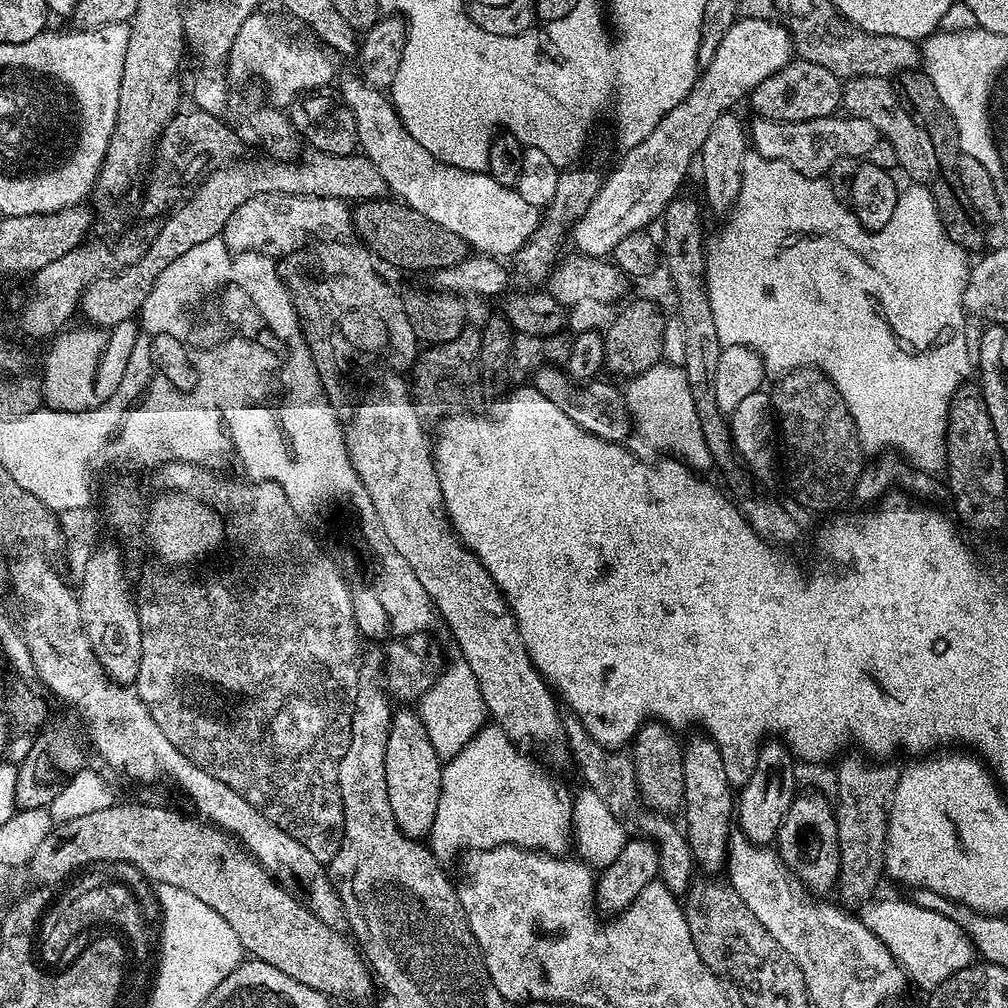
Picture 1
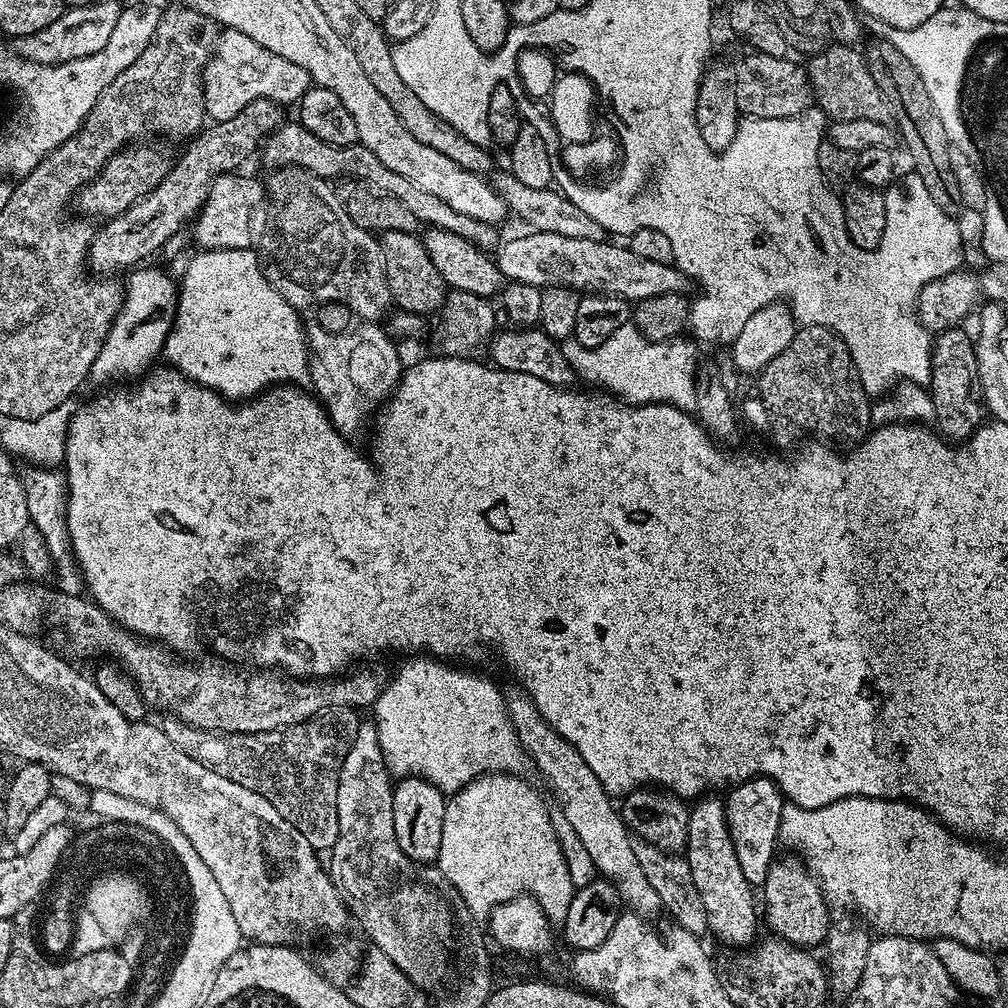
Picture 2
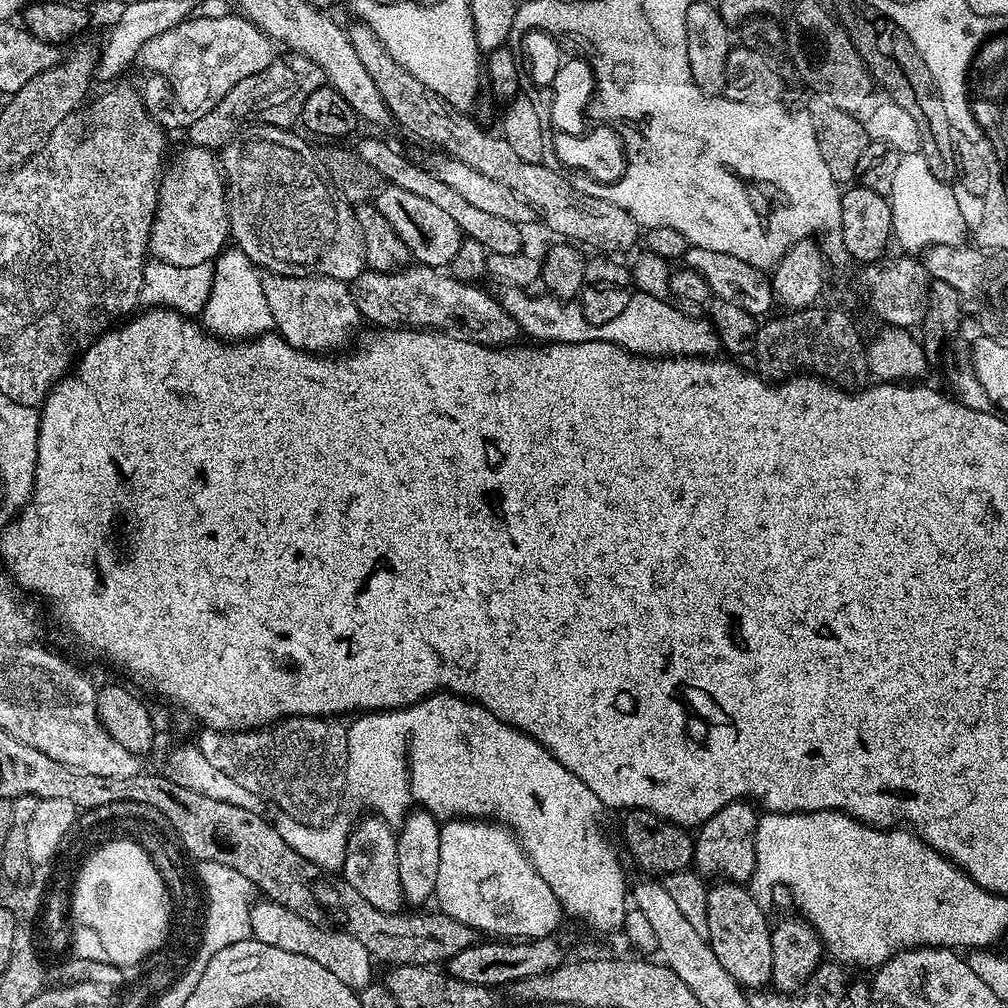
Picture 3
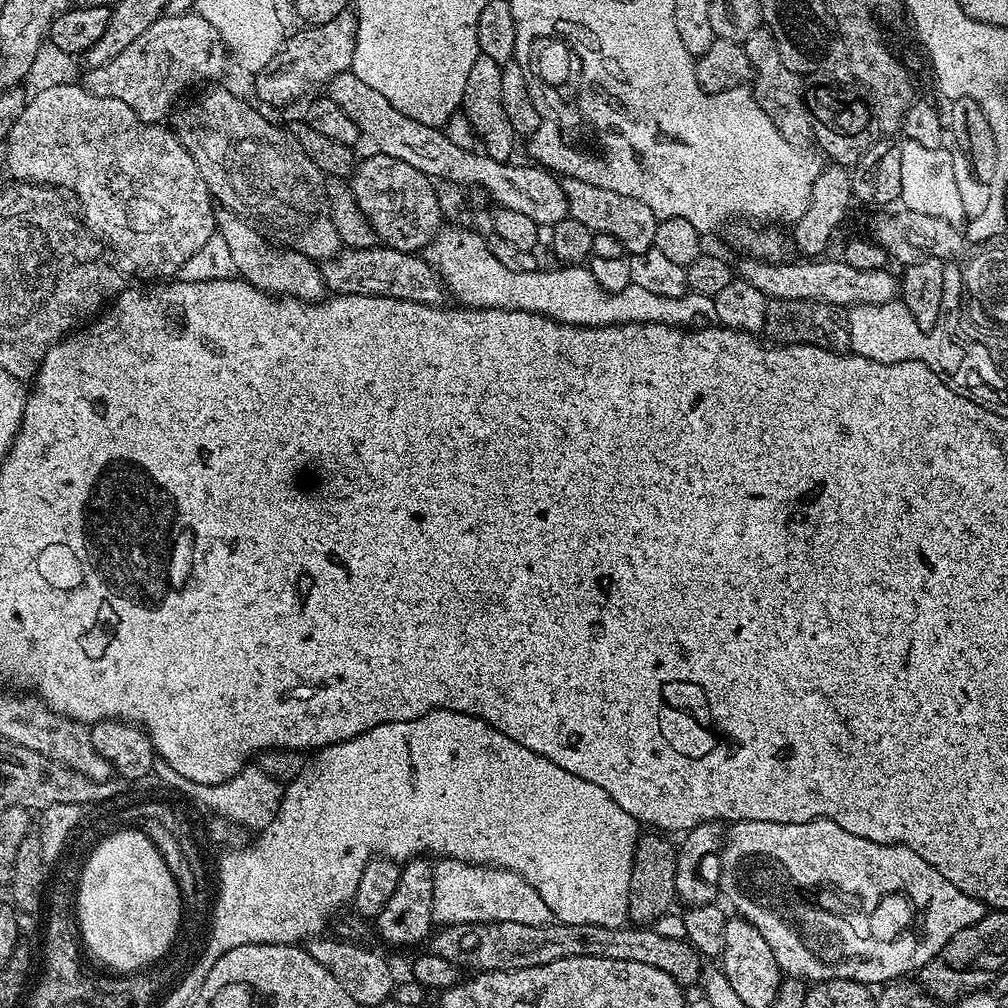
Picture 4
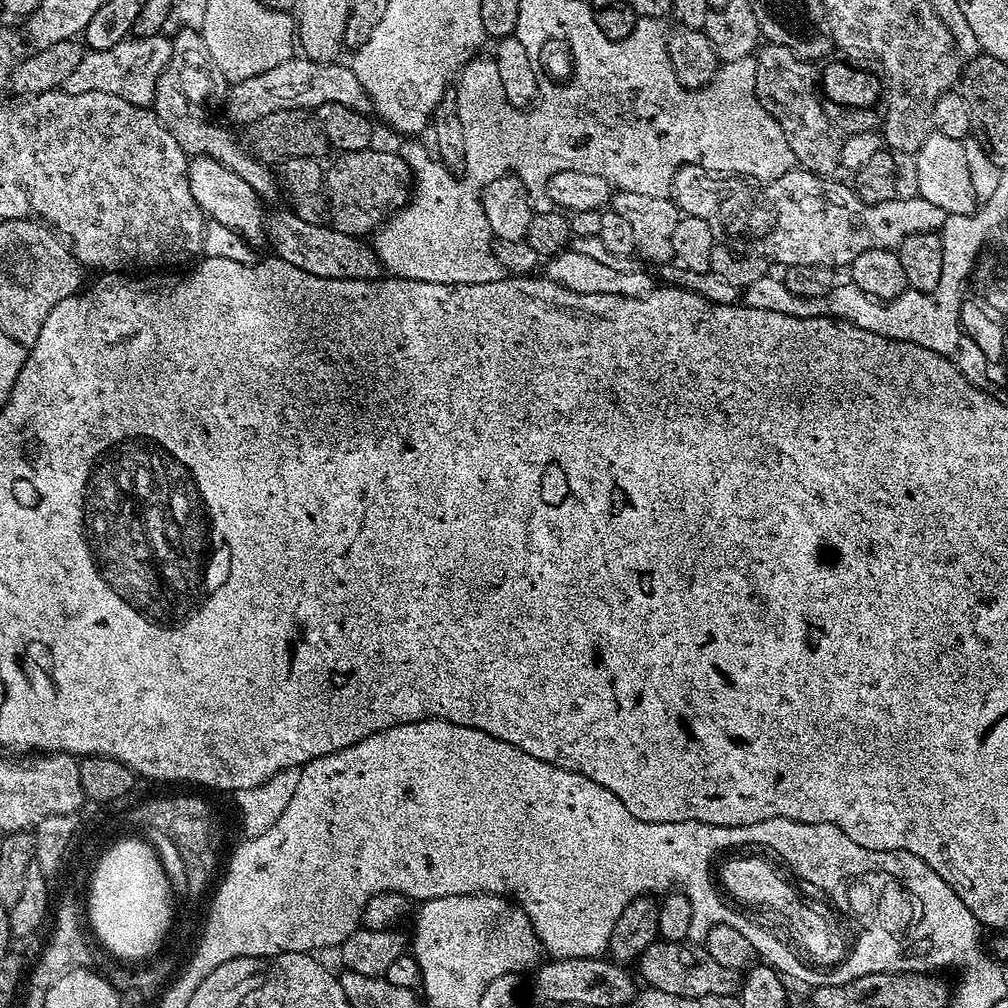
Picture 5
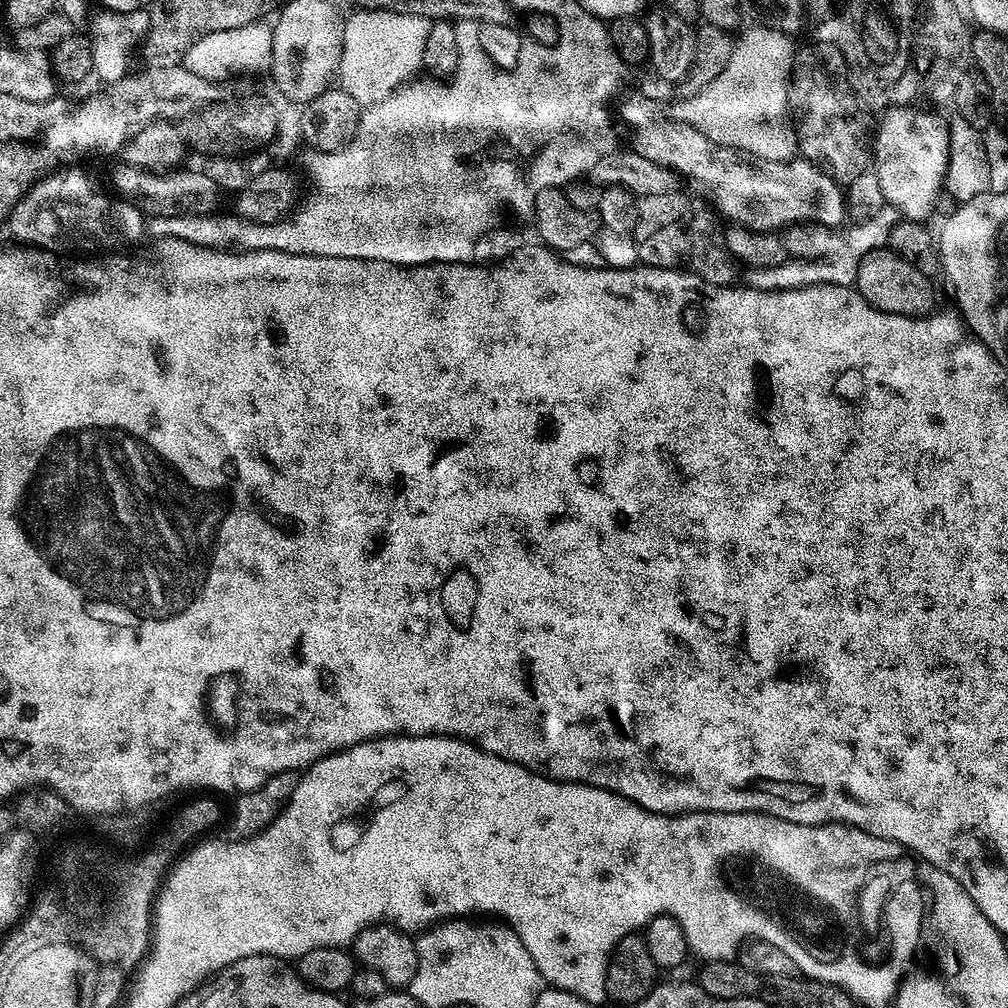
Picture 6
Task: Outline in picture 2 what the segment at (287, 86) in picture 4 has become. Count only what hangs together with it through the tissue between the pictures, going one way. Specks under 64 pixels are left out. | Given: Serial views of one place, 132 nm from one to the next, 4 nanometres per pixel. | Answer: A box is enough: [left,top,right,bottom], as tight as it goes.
[88,100,285,274]

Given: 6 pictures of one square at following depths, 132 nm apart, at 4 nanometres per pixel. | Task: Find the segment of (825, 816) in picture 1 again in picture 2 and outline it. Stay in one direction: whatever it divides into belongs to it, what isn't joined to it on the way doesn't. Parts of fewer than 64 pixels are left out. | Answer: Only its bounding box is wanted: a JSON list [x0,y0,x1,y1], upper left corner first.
[762,859,830,950]

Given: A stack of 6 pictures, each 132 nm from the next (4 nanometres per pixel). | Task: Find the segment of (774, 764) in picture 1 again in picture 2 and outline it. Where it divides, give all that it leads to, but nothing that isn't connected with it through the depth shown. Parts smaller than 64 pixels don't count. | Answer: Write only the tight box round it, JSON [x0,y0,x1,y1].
[723,776,786,886]

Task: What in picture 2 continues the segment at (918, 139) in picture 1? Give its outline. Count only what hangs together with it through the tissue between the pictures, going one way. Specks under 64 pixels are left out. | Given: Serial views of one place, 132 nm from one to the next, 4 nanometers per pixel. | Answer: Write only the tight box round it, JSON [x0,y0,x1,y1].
[807,44,890,121]

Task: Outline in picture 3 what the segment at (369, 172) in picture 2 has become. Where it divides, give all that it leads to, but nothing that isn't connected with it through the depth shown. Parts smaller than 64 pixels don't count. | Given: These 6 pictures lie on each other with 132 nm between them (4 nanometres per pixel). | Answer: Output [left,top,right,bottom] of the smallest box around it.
[354,136,525,254]

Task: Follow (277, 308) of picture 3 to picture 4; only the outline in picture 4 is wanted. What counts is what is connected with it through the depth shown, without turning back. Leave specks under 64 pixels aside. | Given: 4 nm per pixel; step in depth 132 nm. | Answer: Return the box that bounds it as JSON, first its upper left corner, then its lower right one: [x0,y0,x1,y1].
[215,208,325,302]

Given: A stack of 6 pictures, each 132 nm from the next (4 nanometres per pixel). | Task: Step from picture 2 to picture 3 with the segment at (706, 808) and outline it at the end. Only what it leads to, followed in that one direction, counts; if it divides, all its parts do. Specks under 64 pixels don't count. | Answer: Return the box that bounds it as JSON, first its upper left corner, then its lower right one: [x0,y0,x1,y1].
[707,881,772,989]

